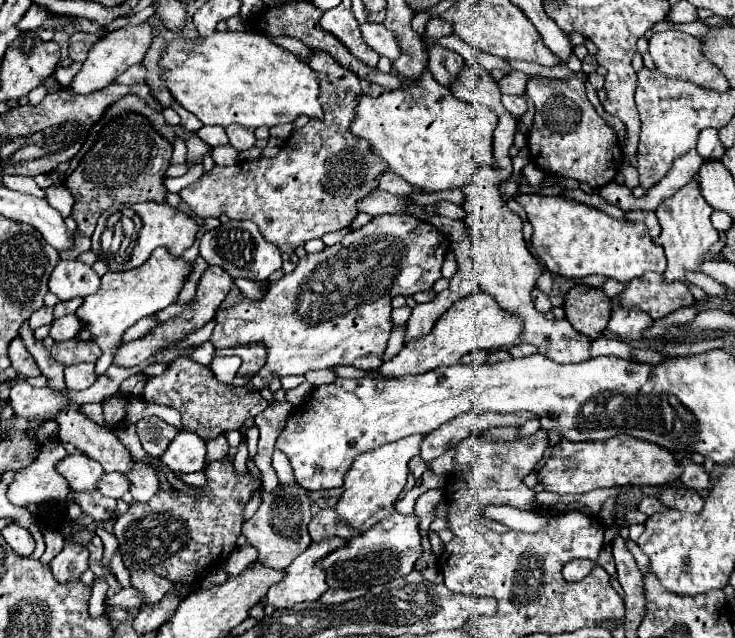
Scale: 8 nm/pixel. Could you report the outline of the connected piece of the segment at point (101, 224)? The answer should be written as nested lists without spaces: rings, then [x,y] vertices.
[[[140,202],[140,204],[132,204],[132,210],[142,218],[144,226],[142,226],[138,238],[134,240],[134,248],[132,248],[130,254],[122,254],[122,252],[120,252],[120,244],[114,244],[110,250],[102,250],[102,240],[100,240],[100,238],[102,238],[102,232],[106,230],[108,216],[117,212],[117,205],[111,206],[106,209],[106,212],[101,214],[97,221],[94,234],[92,234],[92,250],[98,254],[100,260],[104,260],[104,262],[110,266],[110,270],[114,270],[114,272],[118,270],[118,272],[120,272],[120,270],[138,268],[138,266],[142,266],[142,264],[150,258],[150,254],[152,254],[154,248],[158,248],[158,246],[166,246],[172,254],[178,254],[178,256],[180,256],[186,248],[190,248],[190,246],[194,244],[196,232],[198,232],[200,226],[196,224],[196,220],[194,220],[192,216],[188,216],[188,214],[182,212],[180,208],[174,208],[174,206],[166,204],[166,202],[160,202],[160,204],[158,204],[158,202]]]

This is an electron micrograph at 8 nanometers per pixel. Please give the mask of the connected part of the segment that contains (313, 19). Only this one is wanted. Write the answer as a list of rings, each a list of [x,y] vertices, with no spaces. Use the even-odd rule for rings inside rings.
[[[286,2],[282,8],[268,8],[266,14],[262,14],[260,18],[252,20],[252,26],[256,30],[262,30],[262,32],[268,32],[270,36],[292,36],[300,42],[304,42],[308,48],[314,48],[314,50],[324,50],[328,52],[338,64],[342,64],[344,68],[352,70],[356,76],[364,78],[364,80],[370,80],[374,84],[380,84],[382,88],[386,90],[398,90],[402,86],[402,80],[398,78],[398,74],[390,72],[390,74],[384,74],[380,72],[378,68],[370,68],[366,64],[362,64],[340,40],[336,40],[336,36],[332,36],[330,32],[324,32],[324,28],[320,28],[320,16],[322,16],[322,10],[318,10],[316,6],[312,6],[310,2]]]

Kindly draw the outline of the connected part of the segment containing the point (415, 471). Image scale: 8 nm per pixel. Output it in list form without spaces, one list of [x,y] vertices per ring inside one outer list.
[[[418,455],[412,458],[408,464],[410,472],[416,479],[418,484],[421,484],[421,477],[425,471],[427,471],[427,466],[423,459]]]

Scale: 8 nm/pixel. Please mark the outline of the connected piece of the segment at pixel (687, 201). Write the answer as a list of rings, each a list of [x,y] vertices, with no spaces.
[[[694,176],[684,188],[680,188],[680,192],[668,196],[658,208],[656,208],[656,216],[658,216],[658,222],[662,226],[662,232],[660,236],[654,240],[658,244],[664,246],[666,250],[666,258],[668,258],[668,268],[664,272],[666,280],[672,282],[672,280],[682,280],[690,292],[694,294],[696,300],[702,300],[704,296],[704,290],[692,286],[686,282],[684,274],[688,270],[692,272],[698,272],[698,264],[704,260],[704,254],[708,254],[708,248],[718,242],[718,230],[712,226],[710,222],[710,214],[712,214],[712,208],[706,204],[704,196],[700,194],[700,184],[698,184],[698,176]]]

